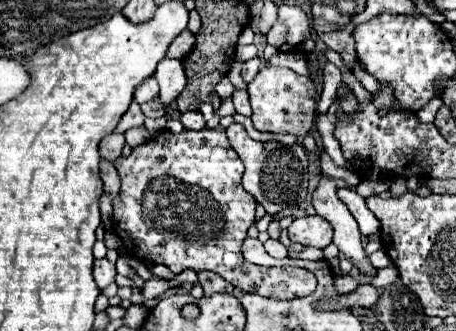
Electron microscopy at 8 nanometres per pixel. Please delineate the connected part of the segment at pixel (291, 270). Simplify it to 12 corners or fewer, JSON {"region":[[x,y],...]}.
{"region":[[217,126],[117,158],[131,258],[309,296],[317,278],[243,258],[255,200]]}

